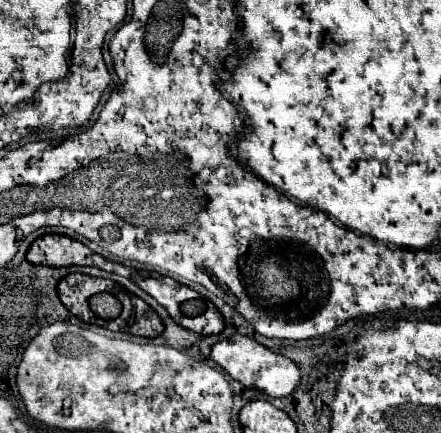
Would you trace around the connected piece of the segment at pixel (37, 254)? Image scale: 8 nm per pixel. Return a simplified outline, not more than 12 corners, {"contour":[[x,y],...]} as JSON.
{"contour":[[58,235],[38,237],[26,253],[30,263],[50,267],[108,261],[86,245]]}

